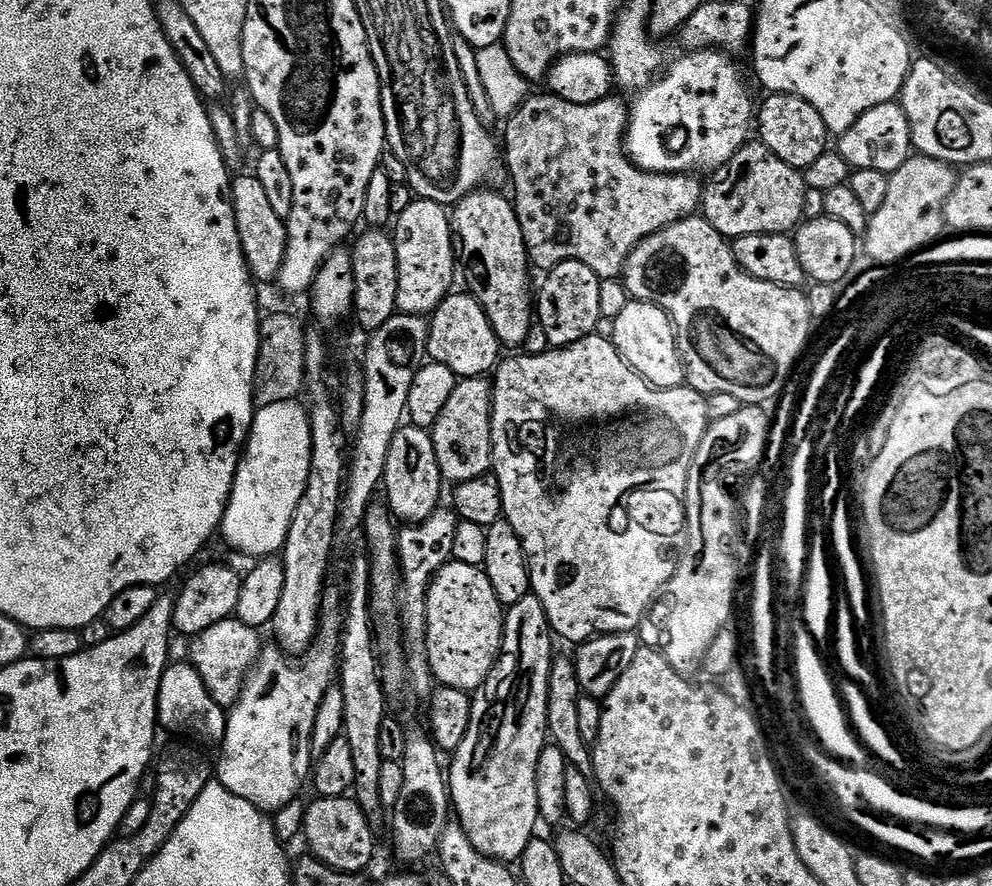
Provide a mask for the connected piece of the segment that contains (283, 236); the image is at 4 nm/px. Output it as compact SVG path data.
M255 174L240 176L237 180L235 177L230 184L230 195L238 238L248 263L248 270L252 273L253 281L275 281L280 275L282 262L286 258L286 246L288 245L288 225L286 221L278 218L278 214L274 214L266 189L263 188L262 182L258 182Z

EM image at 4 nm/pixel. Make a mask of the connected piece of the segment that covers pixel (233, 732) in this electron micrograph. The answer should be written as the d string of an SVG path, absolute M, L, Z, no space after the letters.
M328 616L328 632L324 633L324 644L320 644L320 648L316 648L316 656L312 656L312 660L302 660L295 664L295 659L290 658L289 653L285 652L279 646L265 647L261 651L260 657L257 658L256 664L248 673L248 680L244 683L244 689L240 695L240 700L235 708L227 713L228 725L226 726L226 734L222 743L219 745L220 765L215 765L215 779L222 786L226 786L226 790L230 790L230 794L238 794L238 798L246 798L246 802L250 802L254 807L261 810L269 810L268 808L284 808L300 791L303 790L304 784L309 783L310 773L314 767L314 751L312 752L312 735L316 732L316 719L320 716L320 703L324 700L324 695L328 692L328 687L333 687L334 677L338 672L338 641L340 637L336 634L336 628L332 628L332 616Z

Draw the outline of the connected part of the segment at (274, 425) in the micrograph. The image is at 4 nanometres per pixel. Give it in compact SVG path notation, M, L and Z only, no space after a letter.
M299 399L287 400L286 402L274 402L274 406L266 406L265 408L256 408L252 418L252 430L248 433L248 442L244 446L243 453L240 457L240 465L236 467L236 477L234 478L234 486L232 493L228 499L228 505L224 511L224 523L222 525L222 536L224 532L224 540L232 548L237 548L240 552L245 552L248 556L256 556L255 558L272 558L283 549L286 538L290 534L290 526L294 514L298 510L298 506L304 497L304 491L308 485L310 478L310 470L312 469L312 422L310 412L307 407L300 405Z

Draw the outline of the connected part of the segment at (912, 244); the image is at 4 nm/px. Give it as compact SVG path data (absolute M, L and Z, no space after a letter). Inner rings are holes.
M913 154L897 172L889 175L890 190L882 210L868 221L868 230L862 236L862 248L876 264L896 264L899 260L915 257L916 253L937 243L945 228L942 222L944 196L954 190L958 172L951 164L943 164L929 156ZM930 204L930 210L924 210Z

